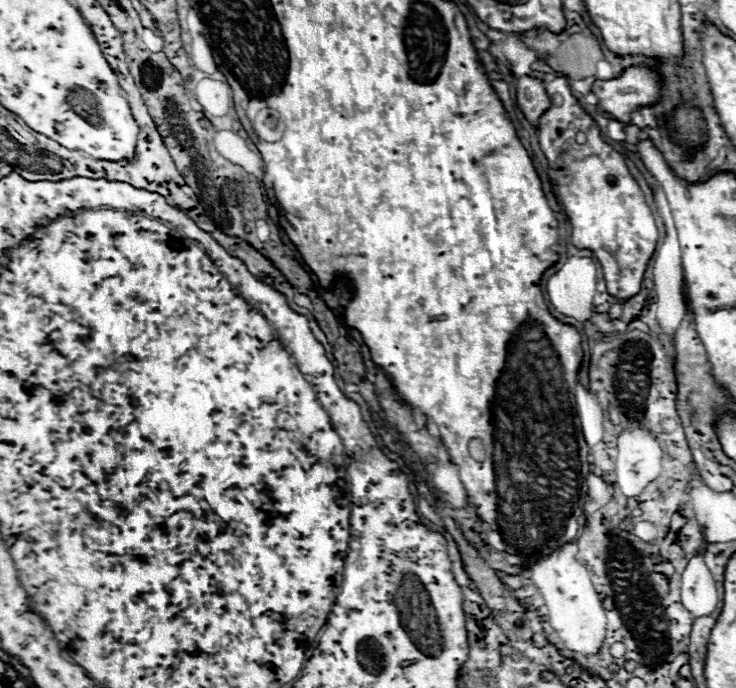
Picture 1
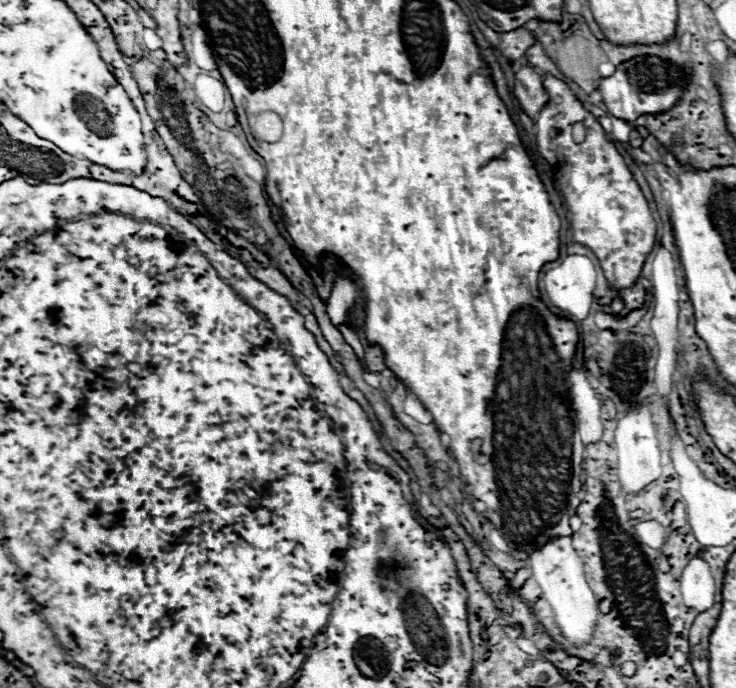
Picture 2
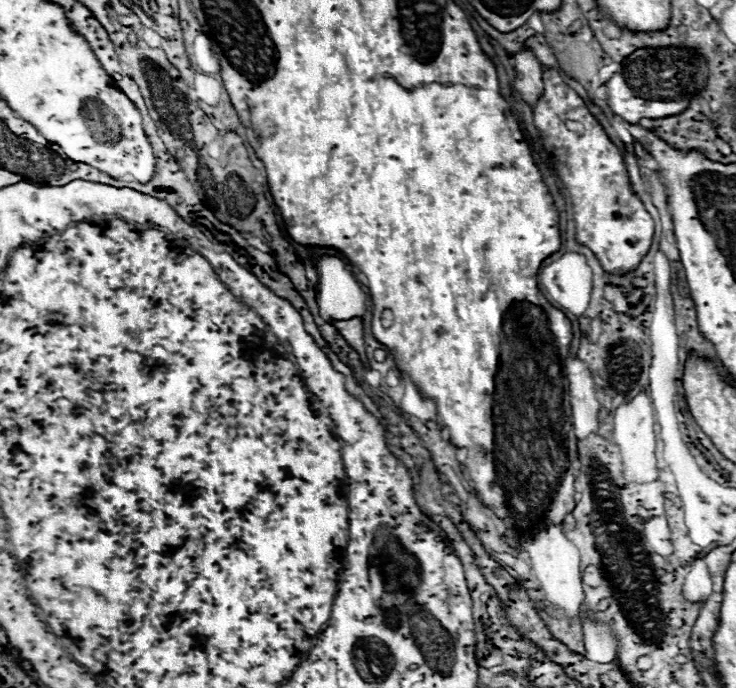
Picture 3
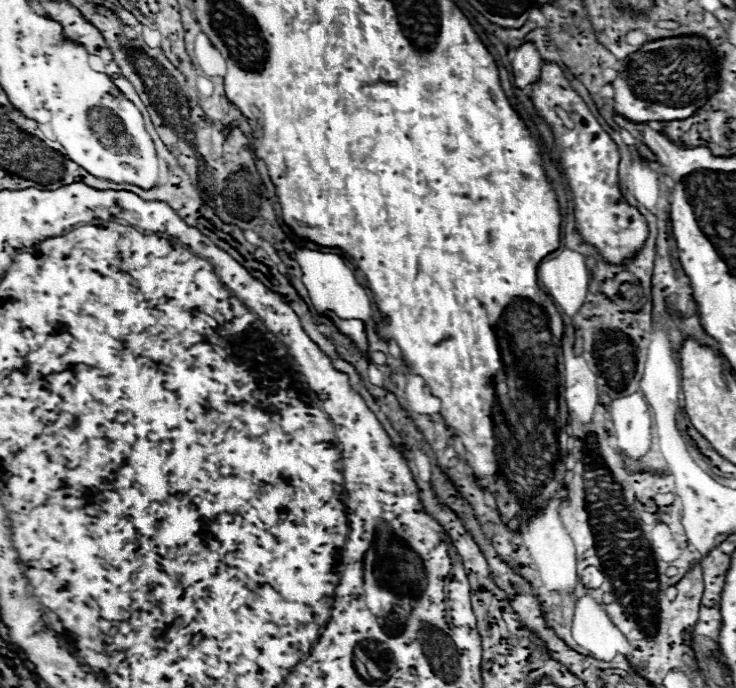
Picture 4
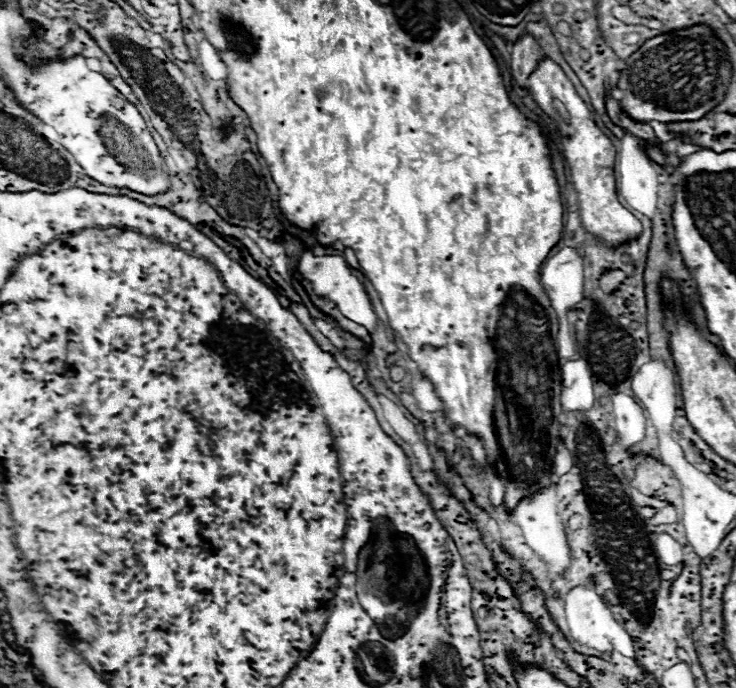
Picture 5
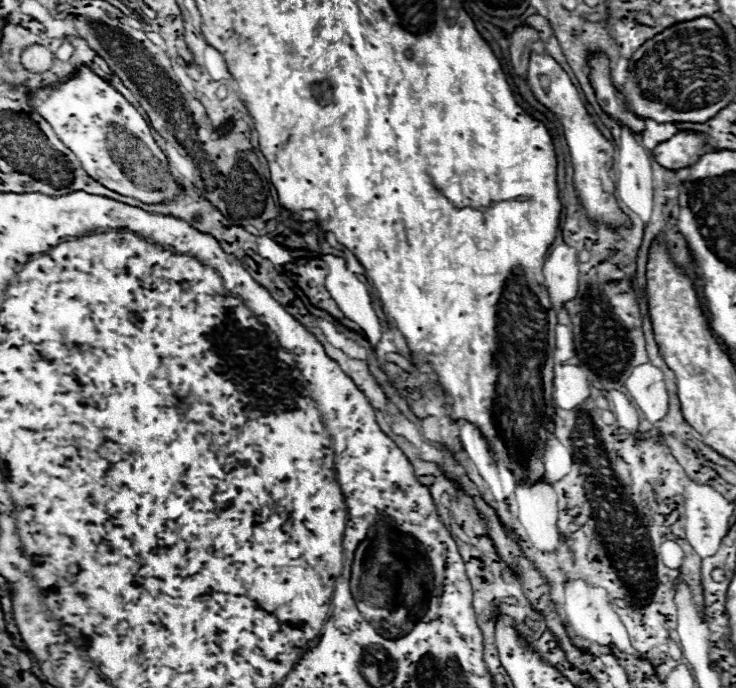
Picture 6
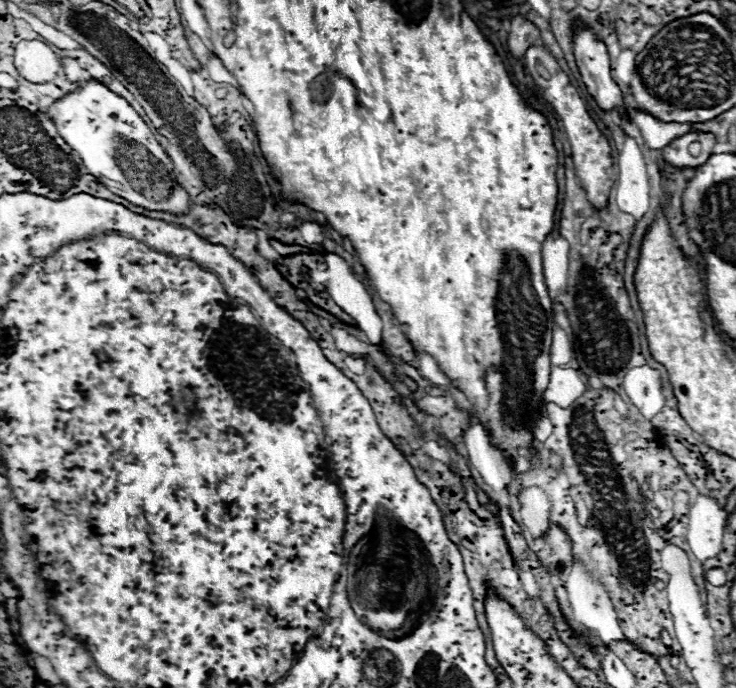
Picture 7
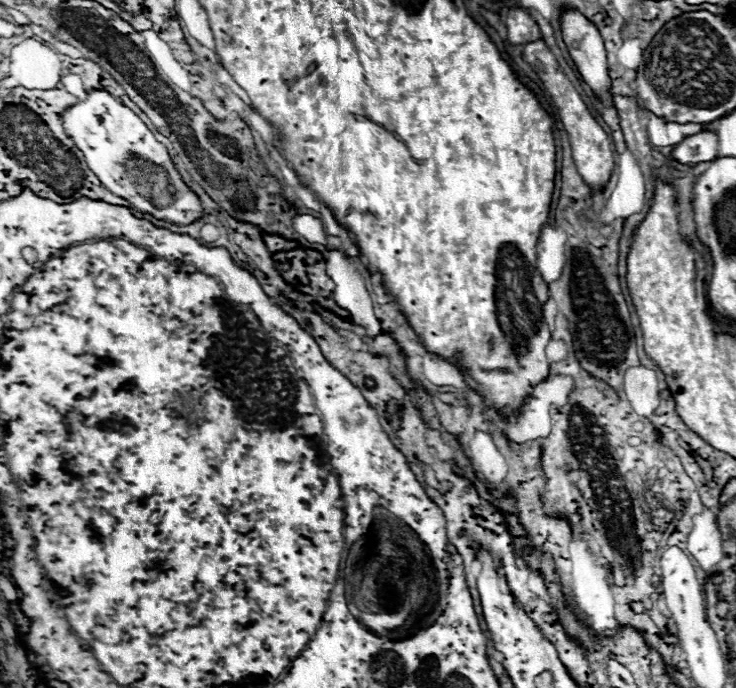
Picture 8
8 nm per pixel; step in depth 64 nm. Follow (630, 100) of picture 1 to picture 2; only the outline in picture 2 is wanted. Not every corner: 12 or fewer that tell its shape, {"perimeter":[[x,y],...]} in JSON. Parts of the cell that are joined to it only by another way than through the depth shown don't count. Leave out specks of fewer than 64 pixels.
{"perimeter":[[636,56],[598,82],[608,114],[670,110],[680,72]]}

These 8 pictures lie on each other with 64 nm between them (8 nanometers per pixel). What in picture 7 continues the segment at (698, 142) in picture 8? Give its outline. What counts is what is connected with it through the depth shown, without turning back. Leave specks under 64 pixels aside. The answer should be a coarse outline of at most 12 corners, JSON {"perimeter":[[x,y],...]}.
{"perimeter":[[688,132],[662,148],[676,168],[700,166],[712,156],[710,132]]}

